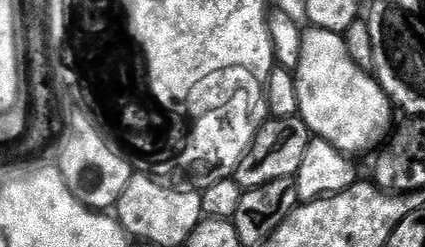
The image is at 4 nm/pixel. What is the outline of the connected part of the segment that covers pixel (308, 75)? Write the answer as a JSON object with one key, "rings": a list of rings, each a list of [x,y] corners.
{"rings":[[[304,29],[300,60],[293,73],[299,101],[298,117],[311,129],[314,137],[323,138],[348,156],[374,151],[386,143],[393,130],[393,103],[378,81],[350,58],[344,35]]]}

